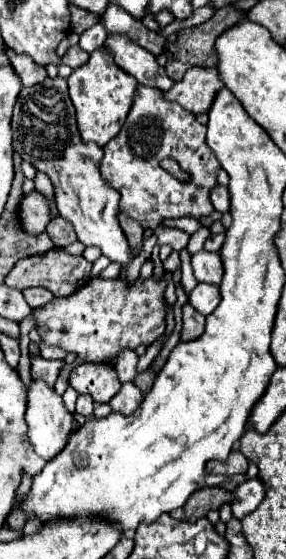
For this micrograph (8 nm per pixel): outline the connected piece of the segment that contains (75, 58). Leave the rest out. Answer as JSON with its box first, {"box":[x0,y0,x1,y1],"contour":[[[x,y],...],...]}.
{"box":[63,45,89,69],"contour":[[[71,45],[71,47],[67,49],[67,53],[63,55],[63,63],[69,65],[71,69],[81,67],[83,63],[87,63],[87,59],[89,59],[89,53],[83,51],[79,45]]]}

